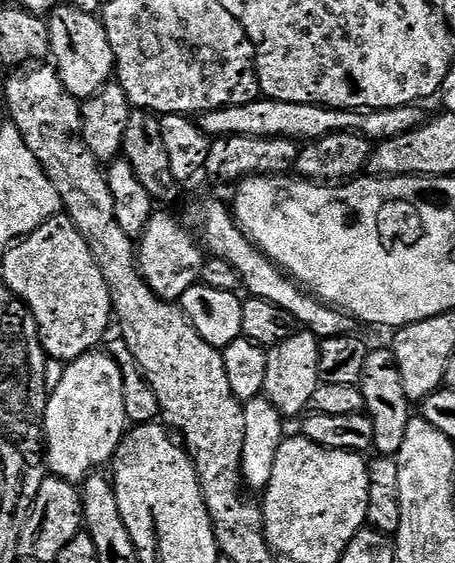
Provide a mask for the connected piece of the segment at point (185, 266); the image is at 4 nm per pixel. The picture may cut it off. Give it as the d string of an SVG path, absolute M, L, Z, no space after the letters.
M162 209L156 210L137 240L139 272L145 277L149 289L168 301L182 300L185 289L200 282L199 274L205 258L200 240L194 234L191 236L187 232L188 224L180 216L179 219Z

